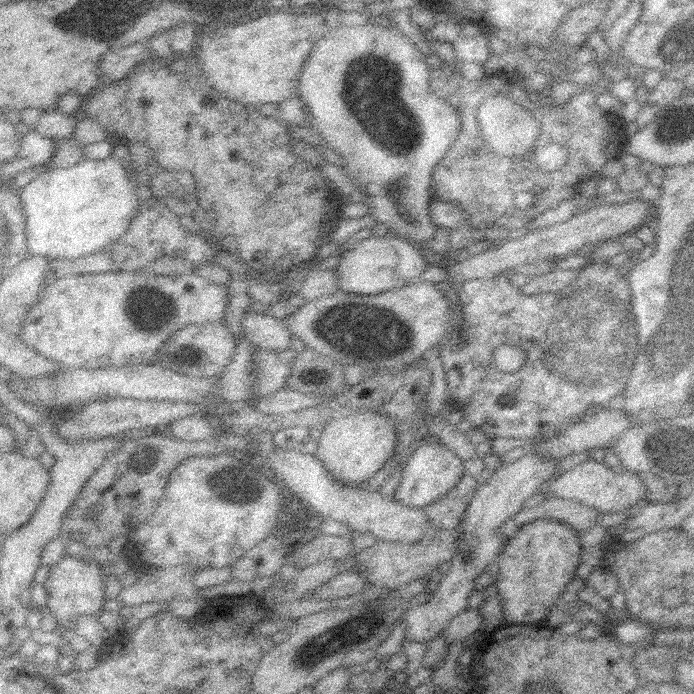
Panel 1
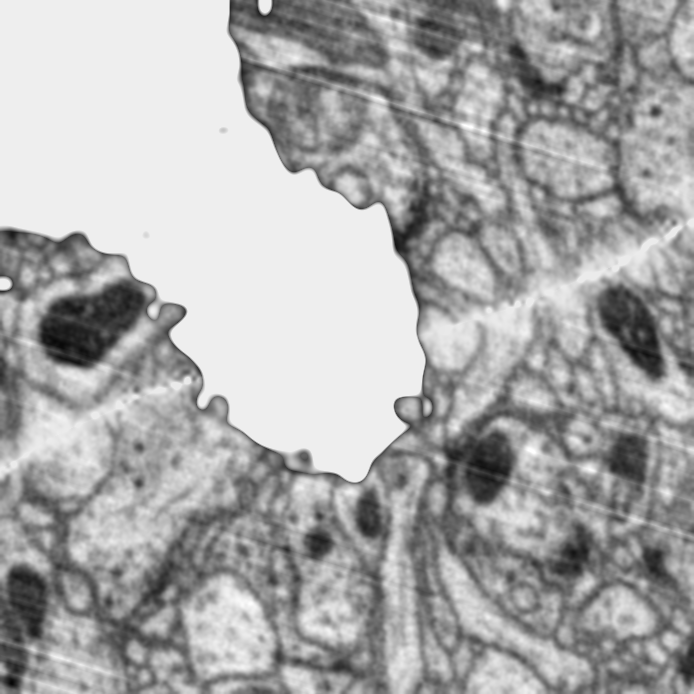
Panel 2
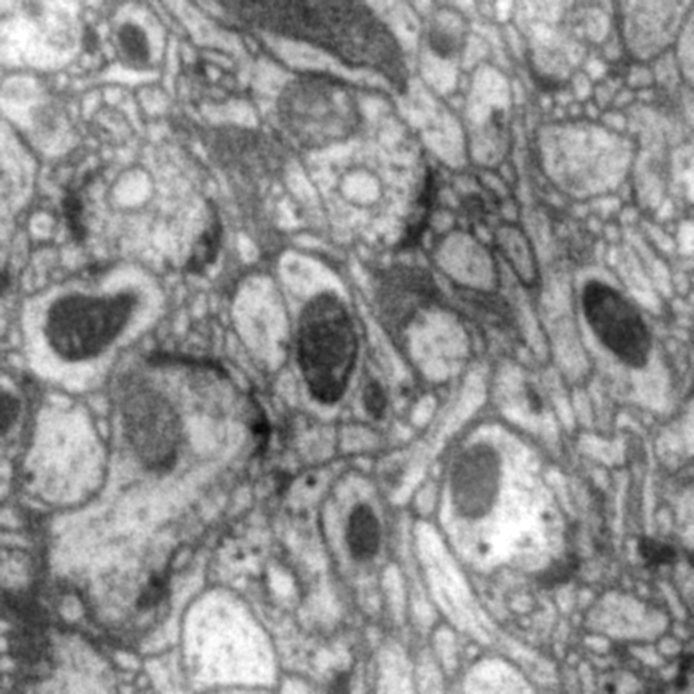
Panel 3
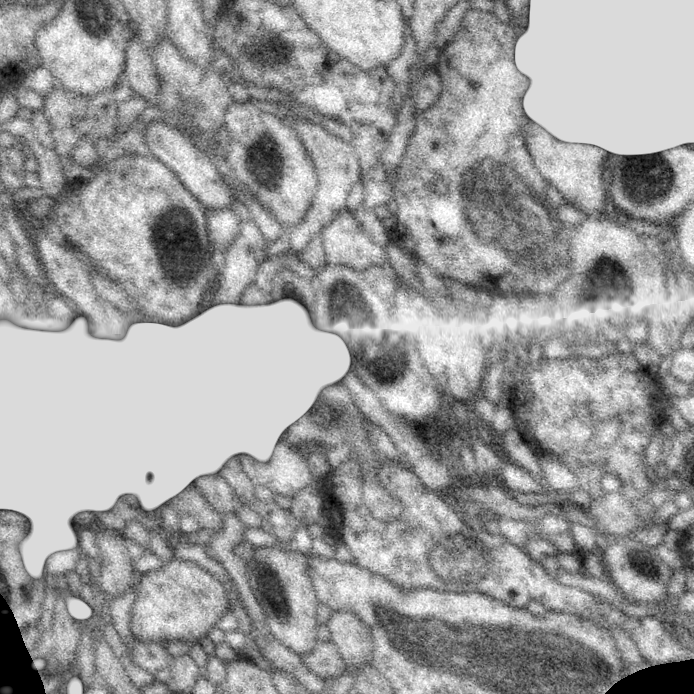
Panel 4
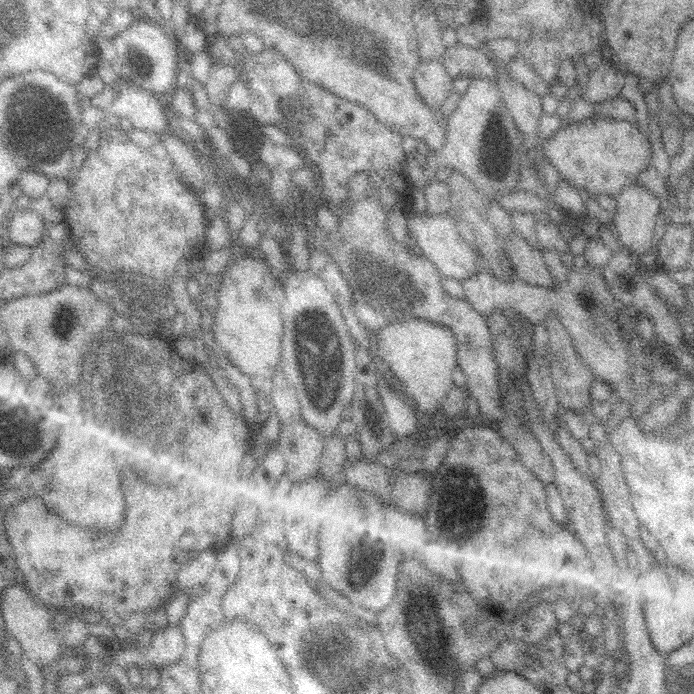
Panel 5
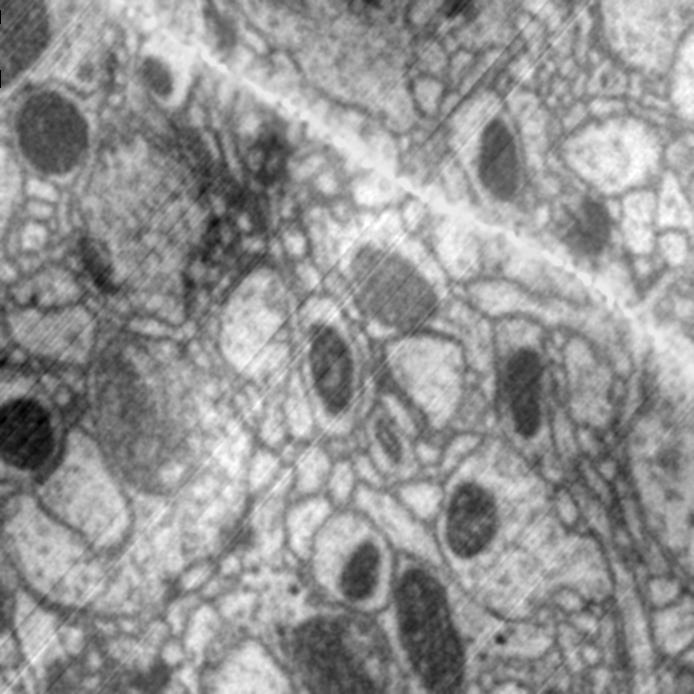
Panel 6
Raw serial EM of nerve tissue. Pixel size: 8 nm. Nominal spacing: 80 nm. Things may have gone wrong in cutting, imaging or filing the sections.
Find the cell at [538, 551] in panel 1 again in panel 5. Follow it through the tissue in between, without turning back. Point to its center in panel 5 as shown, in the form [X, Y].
[600, 157]

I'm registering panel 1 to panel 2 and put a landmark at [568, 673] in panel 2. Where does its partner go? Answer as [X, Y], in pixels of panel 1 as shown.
[15, 556]

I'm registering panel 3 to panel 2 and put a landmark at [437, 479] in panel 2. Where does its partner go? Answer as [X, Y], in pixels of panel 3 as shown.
[430, 482]

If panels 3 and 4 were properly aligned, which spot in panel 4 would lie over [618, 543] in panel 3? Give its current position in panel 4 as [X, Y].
[22, 243]

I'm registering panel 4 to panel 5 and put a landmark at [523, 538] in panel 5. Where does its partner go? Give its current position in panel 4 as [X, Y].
[107, 220]

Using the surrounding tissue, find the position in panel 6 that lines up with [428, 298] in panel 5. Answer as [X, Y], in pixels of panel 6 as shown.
[440, 304]

